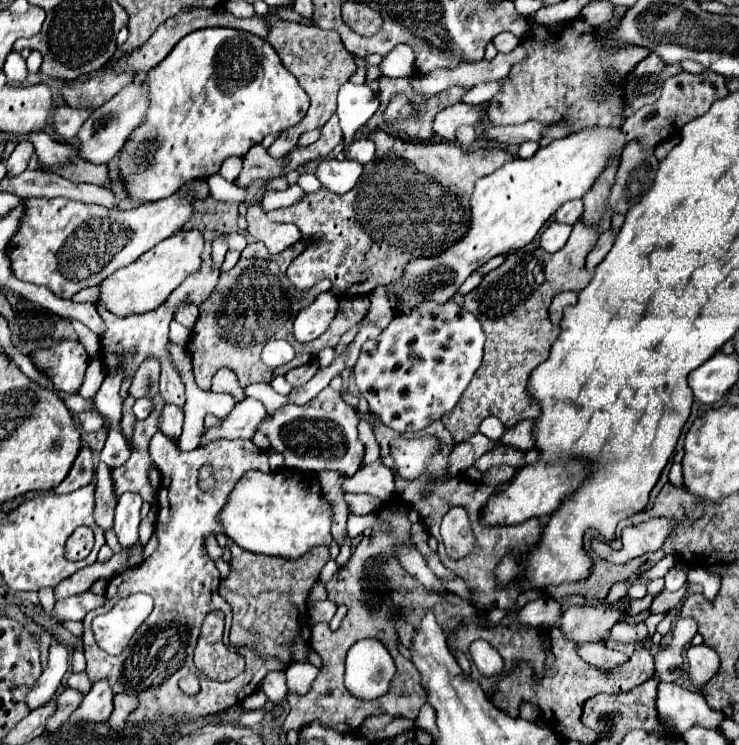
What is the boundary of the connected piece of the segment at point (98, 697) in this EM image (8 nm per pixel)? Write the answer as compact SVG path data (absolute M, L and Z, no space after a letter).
M97 682L93 684L91 692L83 698L79 708L71 714L69 722L79 724L79 722L107 722L113 712L113 694L107 682Z

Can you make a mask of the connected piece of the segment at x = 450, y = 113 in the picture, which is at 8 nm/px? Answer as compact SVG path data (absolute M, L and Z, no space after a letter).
M453 104L445 110L441 110L435 116L433 122L433 132L441 138L441 140L449 140L455 142L455 130L463 124L477 124L483 120L483 108L479 106L469 106L469 104Z

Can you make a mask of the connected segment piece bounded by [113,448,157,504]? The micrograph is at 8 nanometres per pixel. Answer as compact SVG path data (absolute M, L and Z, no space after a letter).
M137 448L131 452L131 458L125 466L113 468L113 486L115 496L119 498L125 492L141 492L147 502L155 502L155 490L149 484L147 468L151 464L151 456L147 456L147 448Z

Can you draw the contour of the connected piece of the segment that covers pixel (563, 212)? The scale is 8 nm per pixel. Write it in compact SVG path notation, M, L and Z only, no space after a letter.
M571 200L571 202L565 202L555 212L555 220L563 224L575 224L581 214L583 214L583 200Z

